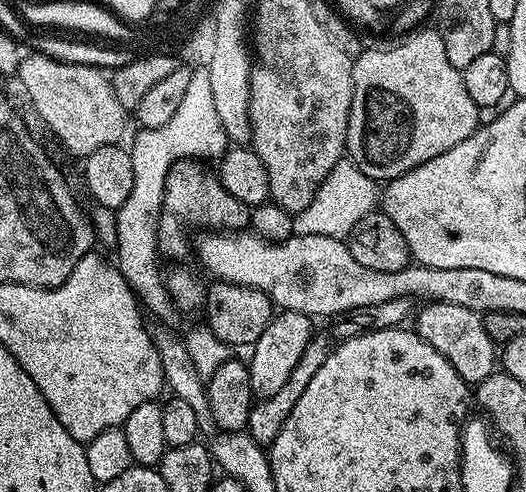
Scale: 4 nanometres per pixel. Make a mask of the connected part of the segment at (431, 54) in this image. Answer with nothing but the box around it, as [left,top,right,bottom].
[345,29,479,181]

